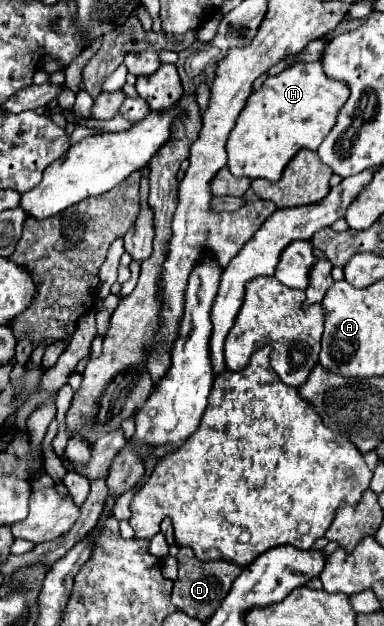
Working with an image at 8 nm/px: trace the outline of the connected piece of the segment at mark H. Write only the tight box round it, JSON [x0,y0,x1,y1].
[226,62,348,180]

